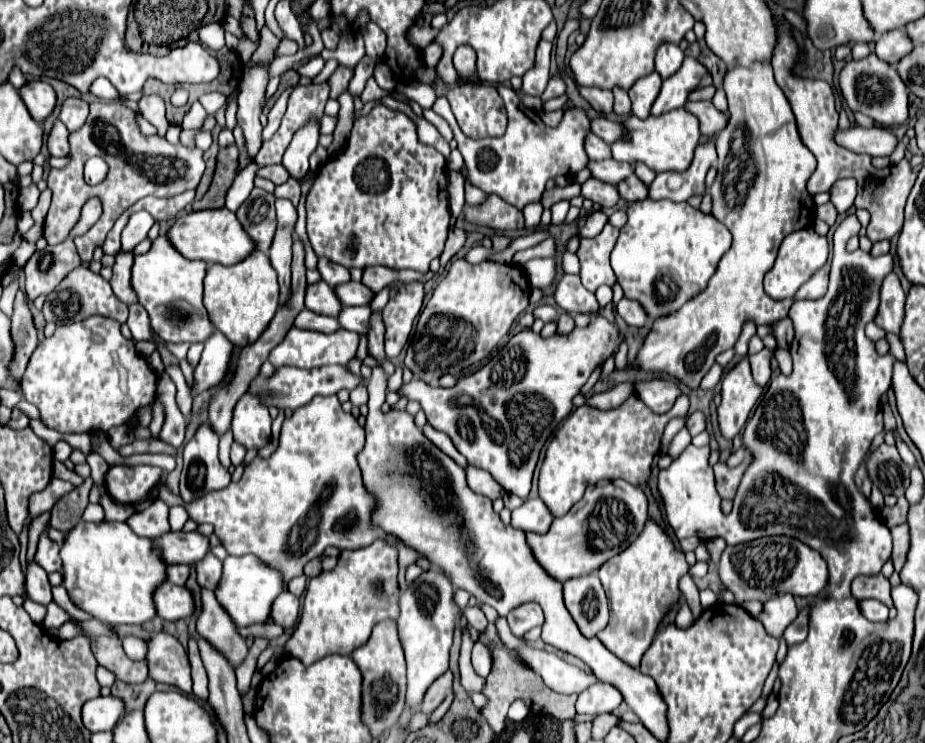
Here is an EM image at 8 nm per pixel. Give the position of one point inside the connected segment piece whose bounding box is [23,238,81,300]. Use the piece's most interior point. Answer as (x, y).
(45, 269)

